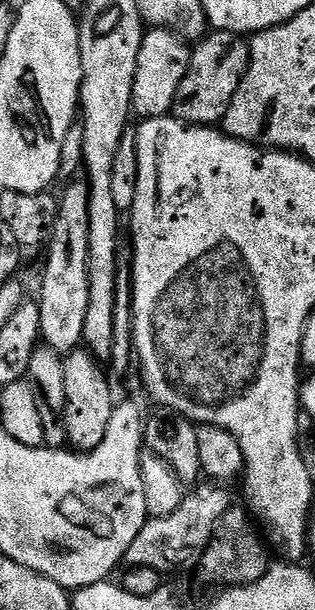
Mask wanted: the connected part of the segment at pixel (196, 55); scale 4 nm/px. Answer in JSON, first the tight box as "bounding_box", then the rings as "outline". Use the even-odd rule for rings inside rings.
{"bounding_box":[172,31,249,126],"outline":[[[210,31],[191,51],[191,62],[187,66],[187,74],[183,74],[183,82],[179,82],[172,115],[186,126],[220,125],[247,69],[249,40],[240,32]]]}

